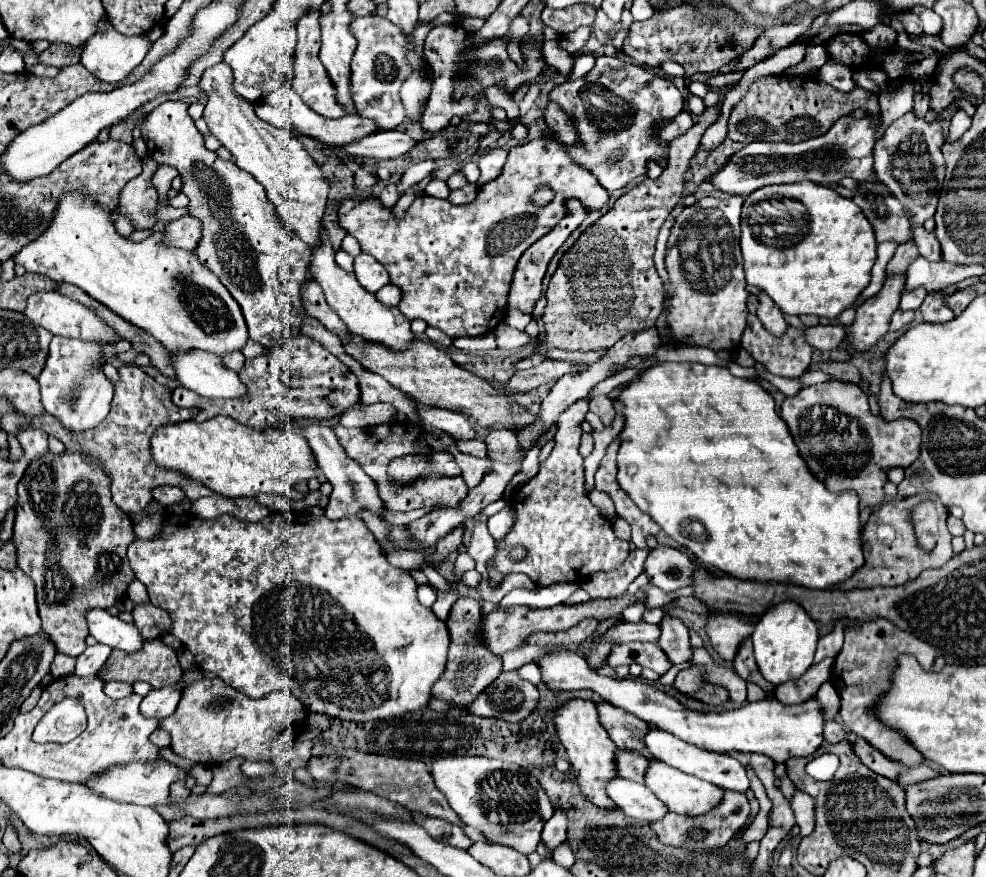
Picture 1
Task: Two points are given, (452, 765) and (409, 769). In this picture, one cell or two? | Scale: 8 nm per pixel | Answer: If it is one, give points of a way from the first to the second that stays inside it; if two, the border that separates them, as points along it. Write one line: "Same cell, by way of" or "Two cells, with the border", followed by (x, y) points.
Two cells, with the border (430, 765), (430, 771), (437, 788), (441, 789), (445, 798), (449, 801), (449, 806), (453, 808), (457, 816), (466, 824), (466, 827)

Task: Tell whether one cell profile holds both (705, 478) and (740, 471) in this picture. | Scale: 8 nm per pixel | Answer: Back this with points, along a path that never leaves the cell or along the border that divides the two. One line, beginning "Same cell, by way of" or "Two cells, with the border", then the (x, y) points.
Same cell, by way of (719, 466)

